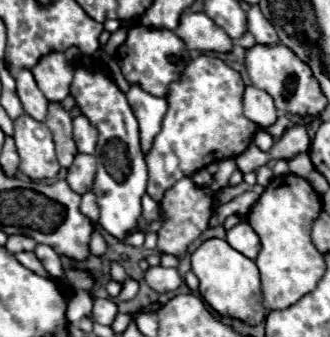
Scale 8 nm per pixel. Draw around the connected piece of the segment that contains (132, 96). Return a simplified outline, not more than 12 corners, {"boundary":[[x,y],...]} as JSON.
{"boundary":[[131,86],[127,100],[139,122],[143,154],[153,146],[167,100]]}

